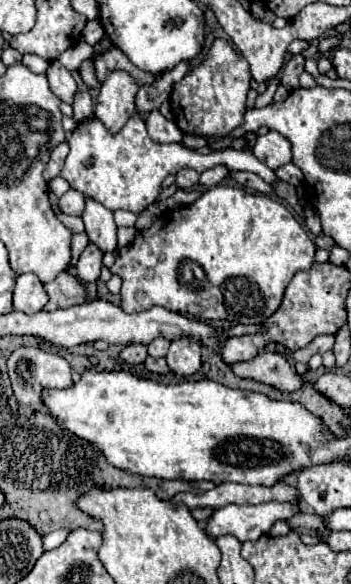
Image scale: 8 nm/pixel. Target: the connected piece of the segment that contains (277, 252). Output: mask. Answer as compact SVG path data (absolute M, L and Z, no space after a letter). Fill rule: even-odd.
M215 185L193 205L173 209L165 213L165 217L157 217L151 227L137 231L133 243L119 249L119 255L109 271L123 279L121 307L125 313L137 313L151 309L153 305L161 305L169 311L187 313L203 321L263 323L279 309L293 275L313 265L315 249L317 247L303 227L281 203L265 195L247 193L241 187ZM183 261L199 263L203 267L203 279L195 281L193 269L183 269Z

